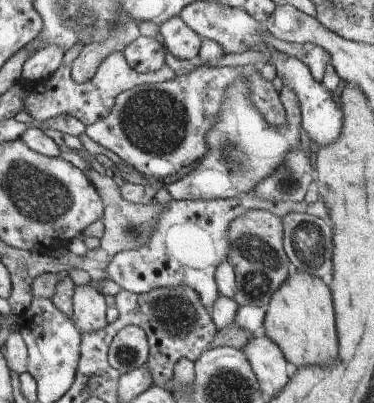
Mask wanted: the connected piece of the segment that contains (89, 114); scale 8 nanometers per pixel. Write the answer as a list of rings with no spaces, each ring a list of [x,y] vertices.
[[[117,52],[102,62],[93,82],[78,83],[72,77],[71,65],[60,65],[50,78],[40,81],[30,92],[25,92],[23,110],[30,113],[31,118],[36,121],[47,121],[58,115],[70,115],[87,127],[99,119],[105,119],[112,112],[121,92],[129,91],[138,85],[168,82],[176,77],[174,70],[167,64],[159,71],[138,73],[138,68],[134,68],[134,64],[130,64],[130,60],[126,58],[126,52]]]

